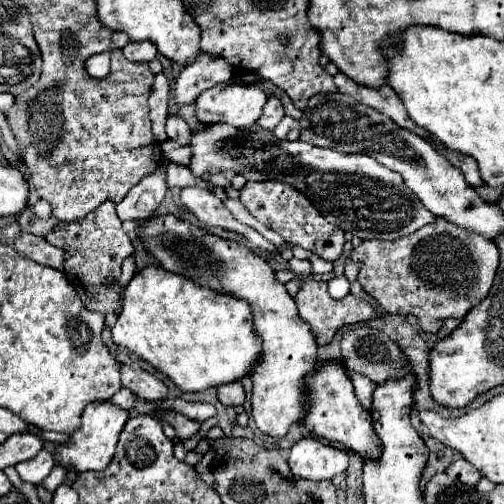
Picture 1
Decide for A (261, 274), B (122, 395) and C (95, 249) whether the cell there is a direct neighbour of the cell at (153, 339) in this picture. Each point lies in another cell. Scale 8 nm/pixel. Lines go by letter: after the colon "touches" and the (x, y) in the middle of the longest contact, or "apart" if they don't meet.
A: touches (222, 293)
B: apart
C: touches (120, 300)

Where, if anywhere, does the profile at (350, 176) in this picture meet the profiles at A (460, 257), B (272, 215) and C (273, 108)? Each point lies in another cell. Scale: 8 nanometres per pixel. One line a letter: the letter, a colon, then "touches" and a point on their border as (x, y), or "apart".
A: touches (402, 236)
B: touches (305, 196)
C: touches (264, 129)

